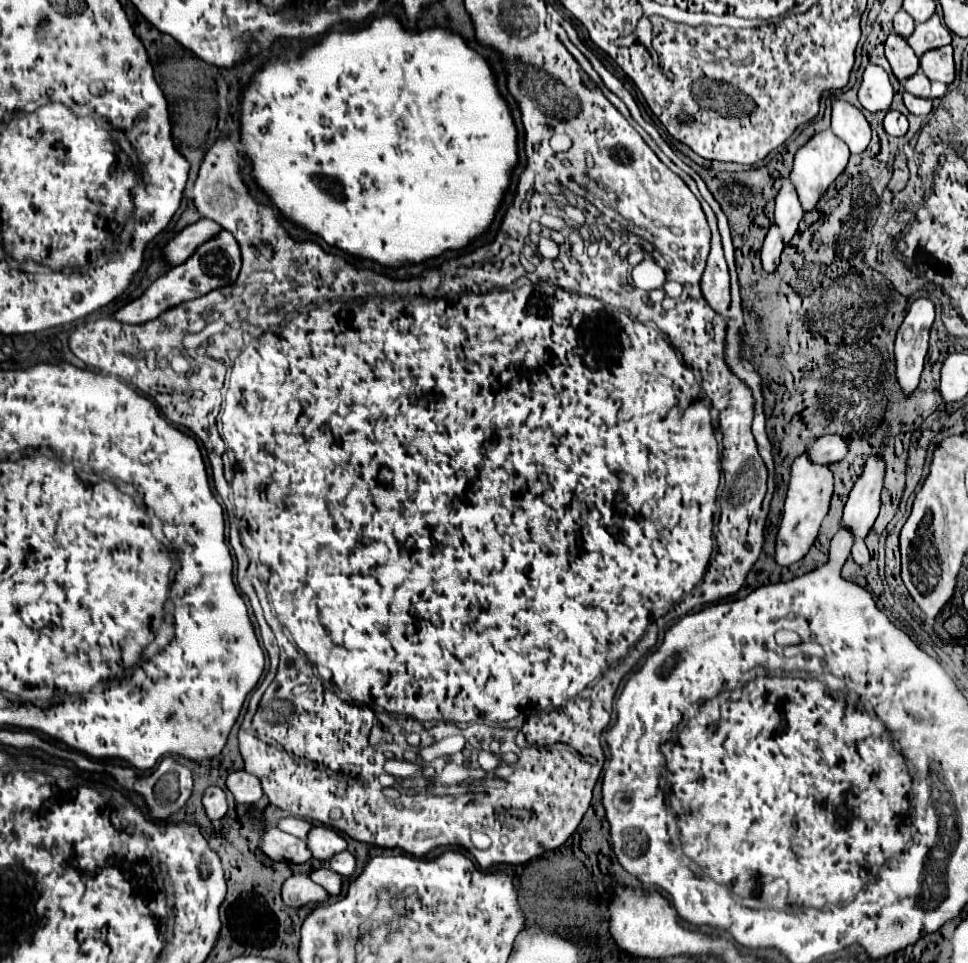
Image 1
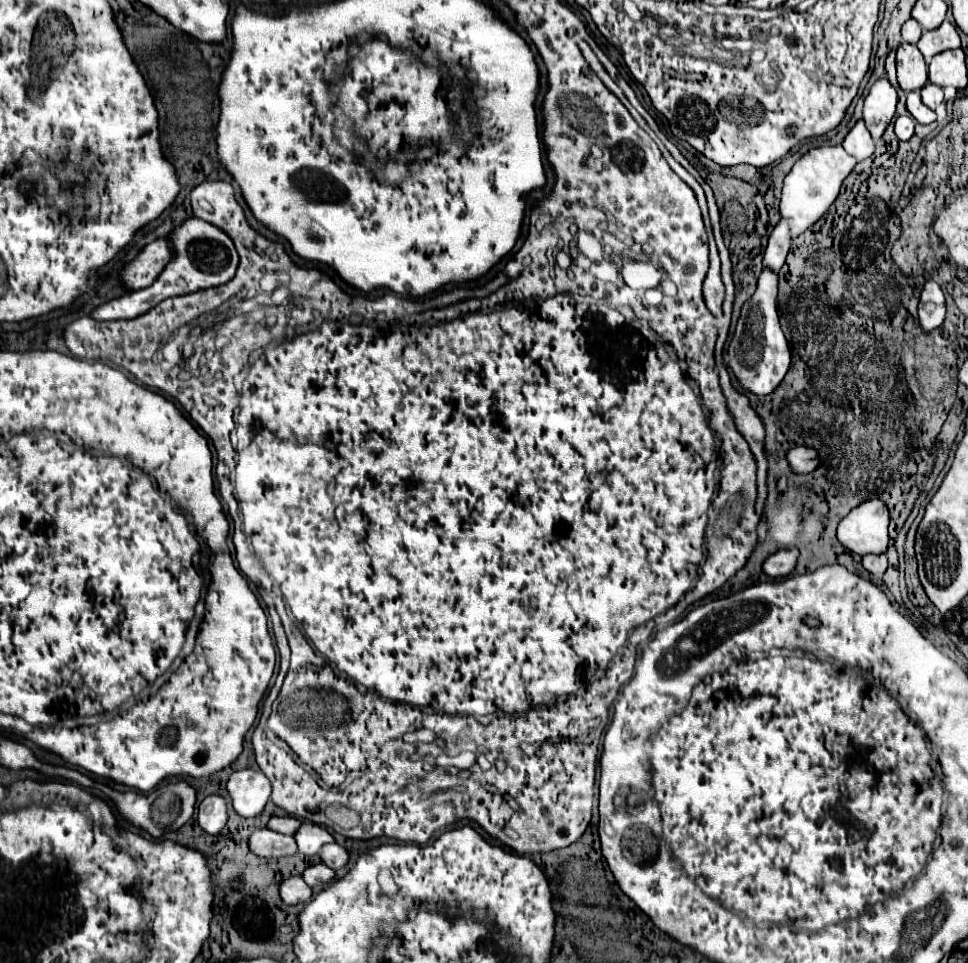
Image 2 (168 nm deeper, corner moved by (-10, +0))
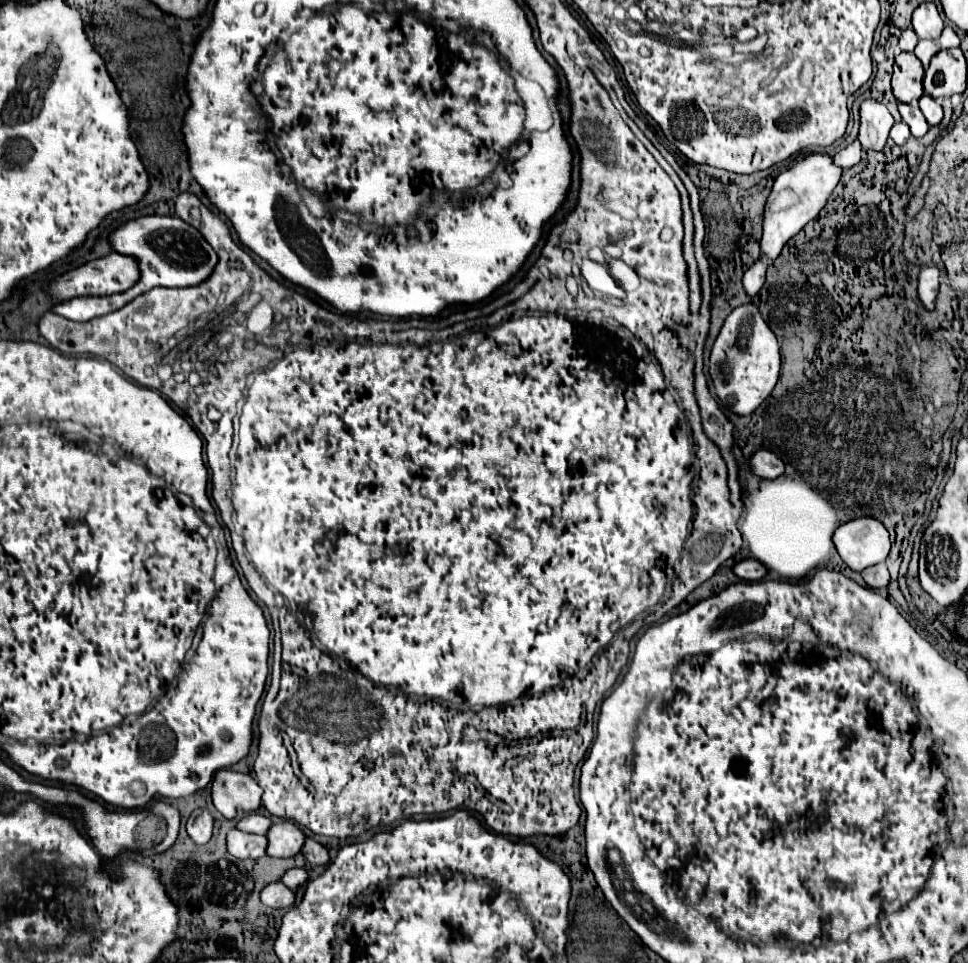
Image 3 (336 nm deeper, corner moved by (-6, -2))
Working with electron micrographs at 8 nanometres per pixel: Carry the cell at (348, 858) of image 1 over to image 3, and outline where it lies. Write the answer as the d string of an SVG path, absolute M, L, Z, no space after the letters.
M307 840L307 844L303 846L303 856L311 862L311 866L327 866L329 864L329 852L323 844L319 844L317 840Z

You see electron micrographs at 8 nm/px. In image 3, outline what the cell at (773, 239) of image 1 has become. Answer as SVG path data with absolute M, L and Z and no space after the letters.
M755 304L737 306L727 316L711 350L709 374L721 404L743 416L751 414L775 388L779 368L781 368L779 342L773 330L763 320L759 306Z

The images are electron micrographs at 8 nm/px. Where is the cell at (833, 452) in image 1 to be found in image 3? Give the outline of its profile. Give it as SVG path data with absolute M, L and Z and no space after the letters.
M769 450L757 452L751 458L751 468L761 478L777 478L777 476L781 476L785 472L783 460L779 460L779 456L775 452L769 452Z

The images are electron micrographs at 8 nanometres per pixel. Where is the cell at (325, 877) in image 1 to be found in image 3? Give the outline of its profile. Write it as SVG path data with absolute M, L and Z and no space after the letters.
M291 868L285 872L285 876L281 878L283 884L287 884L291 890L297 890L299 886L303 886L309 880L309 872L305 868Z

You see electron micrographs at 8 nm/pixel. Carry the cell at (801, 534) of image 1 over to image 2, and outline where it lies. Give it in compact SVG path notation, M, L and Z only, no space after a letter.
M779 550L763 562L763 574L771 578L787 576L795 568L795 562L797 562L797 554L787 554L787 550Z

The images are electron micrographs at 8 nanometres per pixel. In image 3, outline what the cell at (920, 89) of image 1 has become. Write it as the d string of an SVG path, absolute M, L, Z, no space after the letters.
M923 94L923 96L919 98L919 108L923 110L923 114L925 114L925 118L927 118L927 122L929 122L931 126L937 126L937 124L941 122L943 110L941 110L941 106L939 106L931 96Z

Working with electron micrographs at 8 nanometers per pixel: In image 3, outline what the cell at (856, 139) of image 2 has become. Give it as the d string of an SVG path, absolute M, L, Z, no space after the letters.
M859 140L851 142L847 148L843 148L841 152L837 152L833 156L833 162L837 166L841 166L841 168L851 168L851 166L859 164L859 160L861 160L861 144L859 144Z

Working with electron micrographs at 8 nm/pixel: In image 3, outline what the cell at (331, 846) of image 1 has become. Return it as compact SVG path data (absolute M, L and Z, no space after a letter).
M279 820L269 828L267 838L269 838L269 846L267 846L269 856L289 858L289 856L297 856L303 850L307 836L293 822Z

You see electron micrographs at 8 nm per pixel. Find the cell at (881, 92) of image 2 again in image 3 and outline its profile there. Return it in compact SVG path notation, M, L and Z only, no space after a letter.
M873 98L863 100L859 112L861 112L859 142L863 144L863 148L881 150L887 142L893 122L895 122L891 112L887 110L885 104L881 104L879 100L873 100Z

